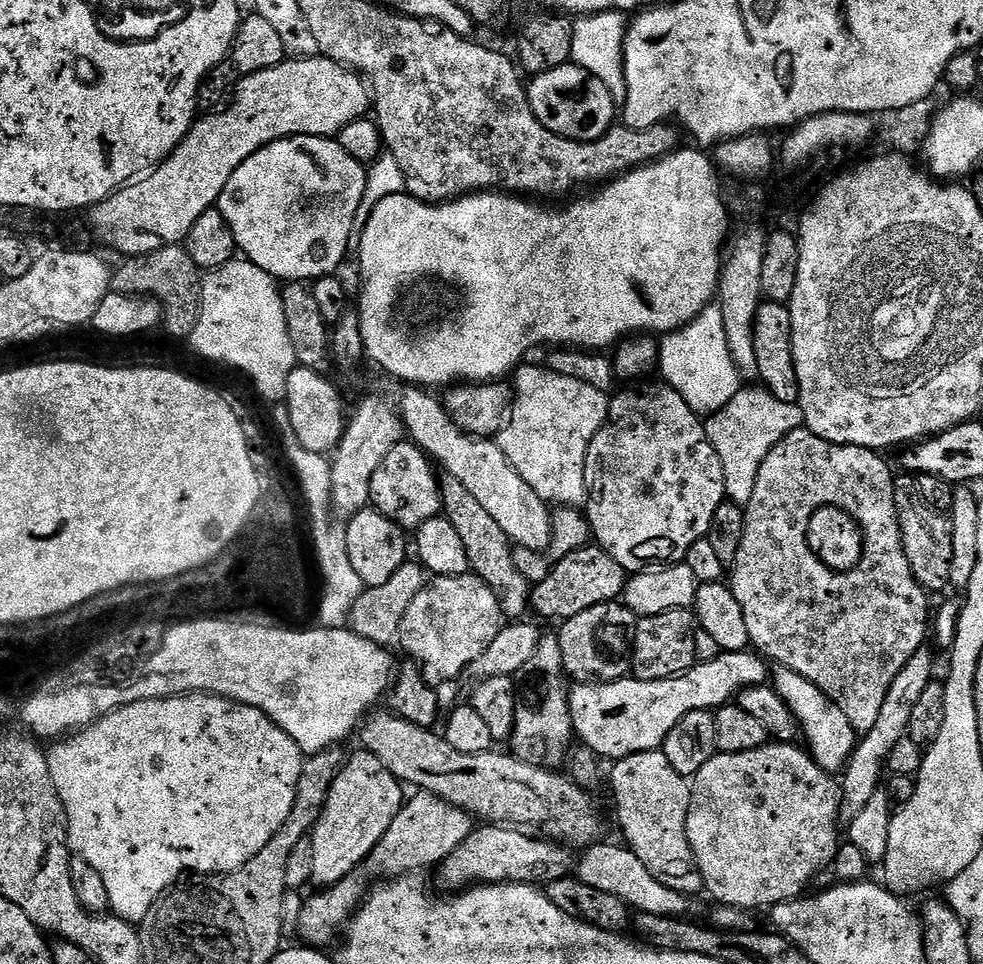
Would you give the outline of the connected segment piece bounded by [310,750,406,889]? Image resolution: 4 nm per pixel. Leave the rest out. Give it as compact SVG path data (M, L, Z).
M357 750L353 756L351 753L340 767L338 778L334 778L326 806L310 833L311 883L317 889L329 888L361 867L371 857L374 846L378 846L382 834L390 830L390 822L394 822L398 810L404 807L405 799L405 785L378 762L373 752Z

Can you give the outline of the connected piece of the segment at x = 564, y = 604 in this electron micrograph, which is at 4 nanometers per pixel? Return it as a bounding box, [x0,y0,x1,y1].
[530,546,626,622]

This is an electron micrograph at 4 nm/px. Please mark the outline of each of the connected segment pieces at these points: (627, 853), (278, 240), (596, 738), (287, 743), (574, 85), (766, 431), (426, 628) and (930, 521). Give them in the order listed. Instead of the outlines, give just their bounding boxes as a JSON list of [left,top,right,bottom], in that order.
[[574,842,689,918],[218,136,368,282],[568,650,770,762],[47,694,306,926],[527,62,618,142],[704,386,804,506],[396,572,504,688],[896,474,954,594]]

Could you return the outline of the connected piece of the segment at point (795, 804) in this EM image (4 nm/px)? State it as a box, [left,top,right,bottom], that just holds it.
[686,742,842,910]

